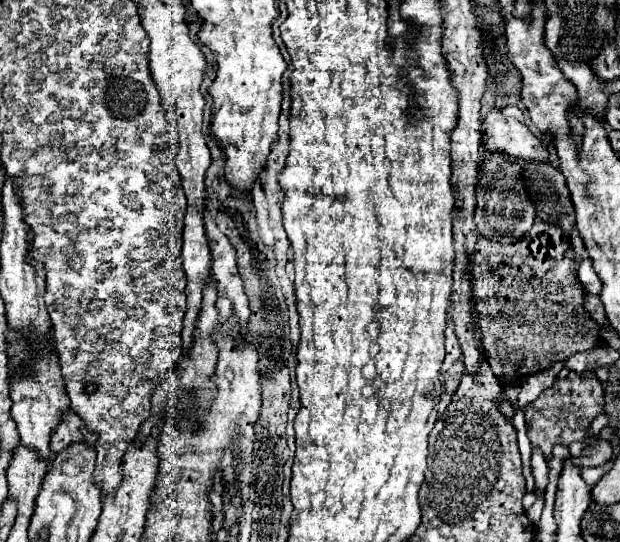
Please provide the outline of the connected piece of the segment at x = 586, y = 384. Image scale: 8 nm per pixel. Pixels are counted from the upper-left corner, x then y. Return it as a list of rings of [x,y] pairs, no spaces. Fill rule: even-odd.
[[[570,372],[566,378],[556,378],[550,388],[546,388],[534,402],[524,408],[528,422],[528,438],[534,448],[540,448],[544,458],[552,458],[552,448],[562,444],[570,446],[572,442],[582,442],[588,436],[592,420],[604,410],[604,388],[594,372],[576,374]],[[540,402],[540,408],[534,404]]]

